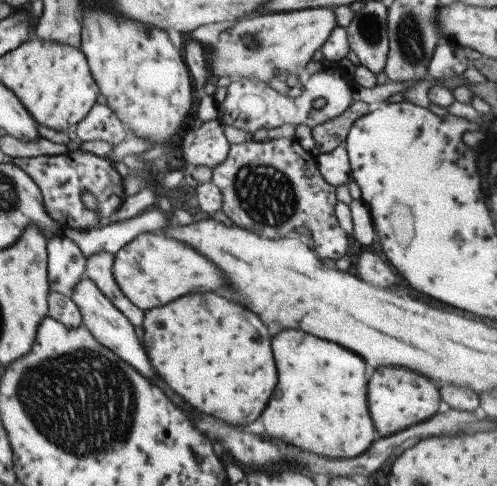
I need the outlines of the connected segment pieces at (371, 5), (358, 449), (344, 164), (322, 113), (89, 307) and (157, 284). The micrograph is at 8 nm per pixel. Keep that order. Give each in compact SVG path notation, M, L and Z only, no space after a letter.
M367 1L353 13L346 27L348 47L358 58L361 66L373 74L384 70L388 49L387 9L381 1Z
M281 330L271 338L273 360L277 368L277 388L271 392L271 398L263 410L261 424L269 439L281 440L291 444L304 453L325 456L325 458L353 458L363 454L373 442L373 424L367 414L365 404L365 364L359 356L353 356L345 348L317 340L299 330Z
M342 145L328 153L319 153L316 156L316 161L319 172L328 185L335 188L349 182L350 166L346 150Z
M325 69L311 74L303 87L293 93L282 95L257 79L242 78L230 81L221 104L217 120L223 125L232 125L251 135L261 129L270 129L281 124L303 124L312 129L329 119L339 116L350 104L353 81L345 72L330 72Z
M83 276L75 283L71 299L78 308L82 325L89 331L89 334L105 348L114 352L121 360L131 365L135 371L140 372L145 378L153 376L153 368L141 344L133 333L132 324L123 316L123 313L93 284L90 278Z
M161 232L144 233L125 243L114 255L113 280L125 298L142 311L163 306L187 292L211 292L223 286L219 270L185 244L169 240Z

